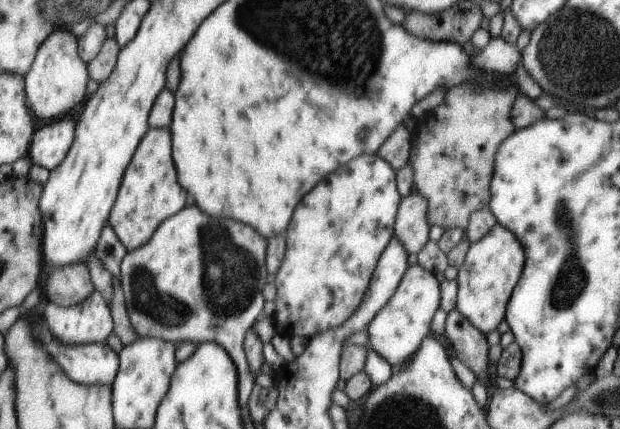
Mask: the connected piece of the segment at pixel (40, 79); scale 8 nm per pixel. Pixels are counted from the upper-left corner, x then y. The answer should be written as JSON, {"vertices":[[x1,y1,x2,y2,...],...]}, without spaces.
{"vertices":[[69,29,55,30,40,45,35,55,35,63,25,77,25,87,31,111,39,119,59,119,61,115,71,113,85,99,85,87,89,76,85,60,77,53,77,35]]}

